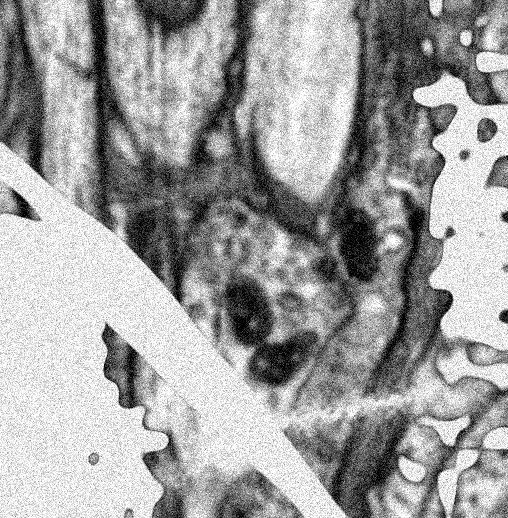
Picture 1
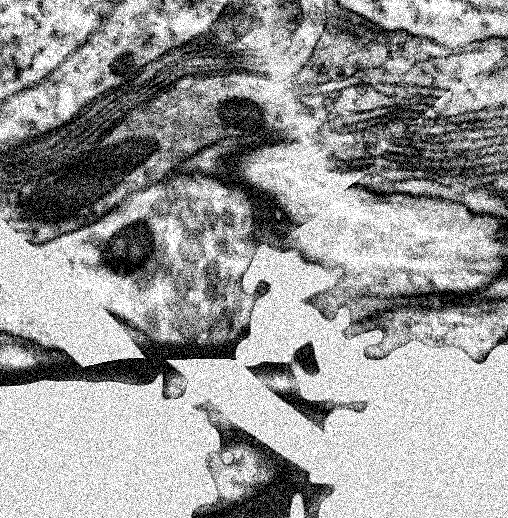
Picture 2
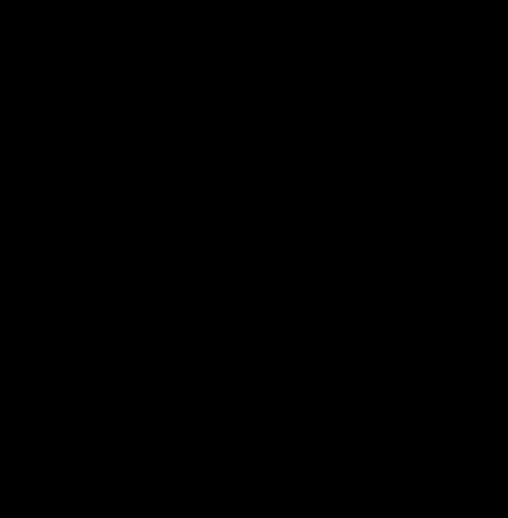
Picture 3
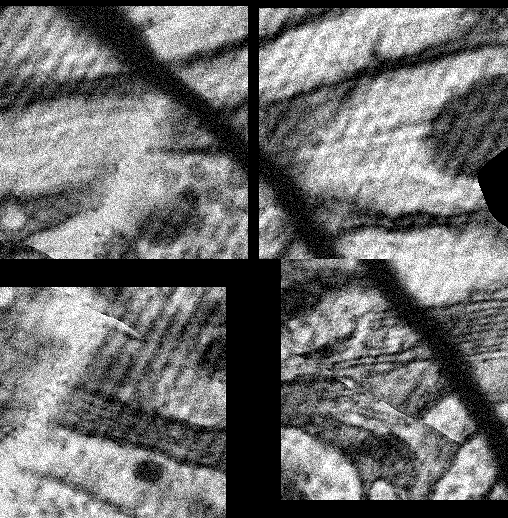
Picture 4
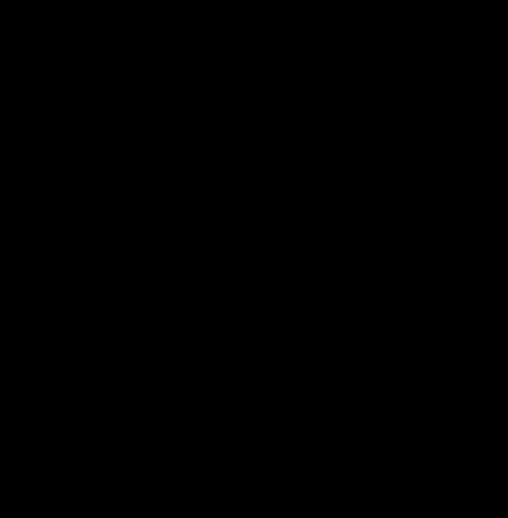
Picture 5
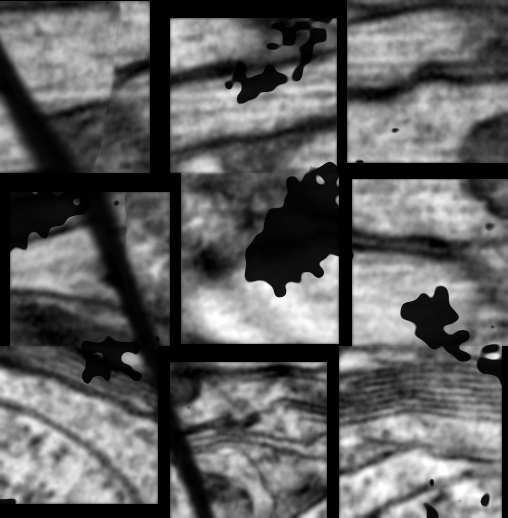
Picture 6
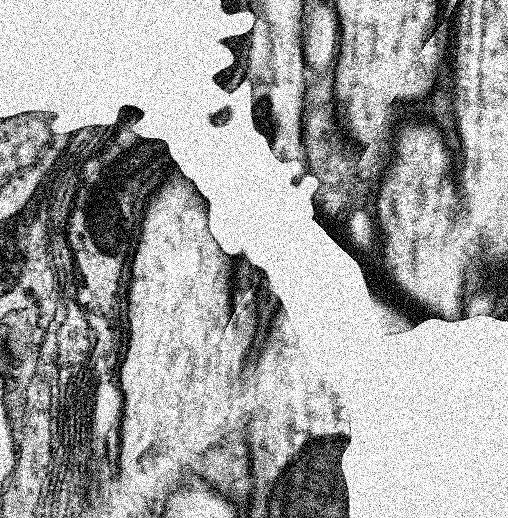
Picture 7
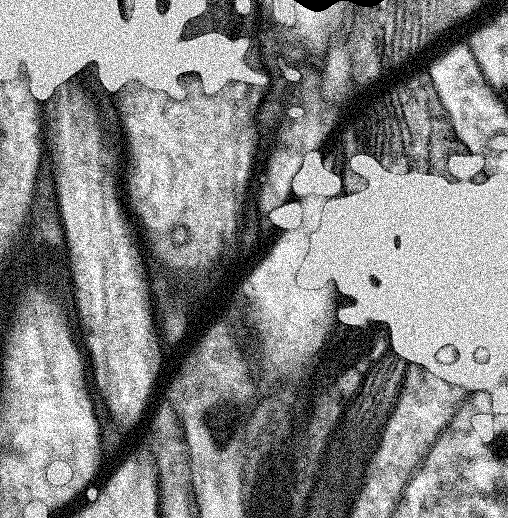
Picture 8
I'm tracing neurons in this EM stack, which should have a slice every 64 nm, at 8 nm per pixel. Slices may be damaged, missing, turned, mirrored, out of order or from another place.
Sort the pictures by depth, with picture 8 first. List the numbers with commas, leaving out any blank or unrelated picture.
8, 7, 6, 2, 4, 1

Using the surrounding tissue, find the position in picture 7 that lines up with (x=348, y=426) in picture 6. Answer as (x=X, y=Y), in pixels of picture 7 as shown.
(x=47, y=393)

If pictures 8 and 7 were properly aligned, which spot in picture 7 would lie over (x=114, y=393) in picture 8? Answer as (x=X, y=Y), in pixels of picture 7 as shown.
(x=434, y=143)

